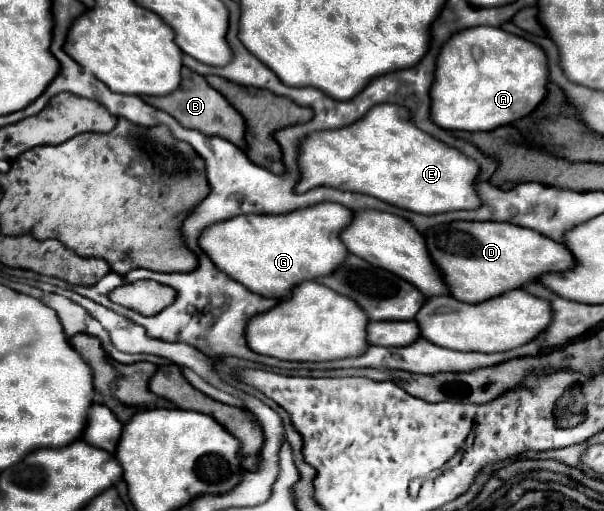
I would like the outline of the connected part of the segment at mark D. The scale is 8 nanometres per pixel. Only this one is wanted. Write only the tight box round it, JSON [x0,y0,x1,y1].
[427,222,575,304]

